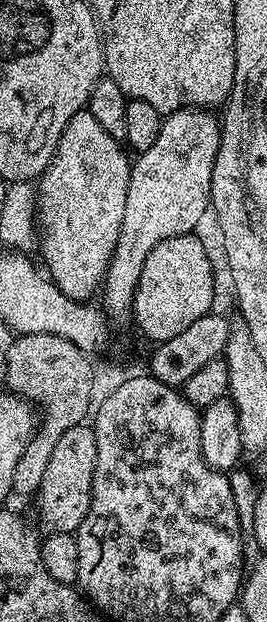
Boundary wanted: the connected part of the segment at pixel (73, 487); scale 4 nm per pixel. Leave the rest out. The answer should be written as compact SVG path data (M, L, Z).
M83 422L64 430L64 438L56 442L56 450L52 450L52 459L48 461L48 470L44 470L44 482L36 493L41 527L46 527L47 533L77 533L94 497L97 457L96 434L89 423Z

